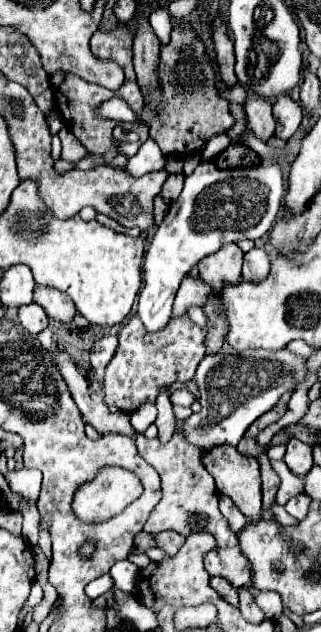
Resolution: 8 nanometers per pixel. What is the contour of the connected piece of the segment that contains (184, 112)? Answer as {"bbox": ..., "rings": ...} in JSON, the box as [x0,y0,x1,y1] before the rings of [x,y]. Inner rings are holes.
{"bbox":[98,23,234,157],"rings":[[[178,23],[172,29],[170,43],[160,47],[162,65],[160,65],[160,83],[164,87],[164,111],[162,115],[150,115],[146,109],[142,115],[136,115],[124,99],[108,99],[98,107],[98,115],[103,118],[121,122],[144,121],[150,127],[150,137],[160,145],[164,155],[176,155],[184,157],[190,153],[200,151],[206,141],[214,135],[224,133],[232,127],[234,119],[228,111],[226,99],[218,97],[216,85],[216,69],[210,63],[210,57],[206,55],[206,49],[202,41],[198,41],[196,33],[192,31],[190,23]]]}

